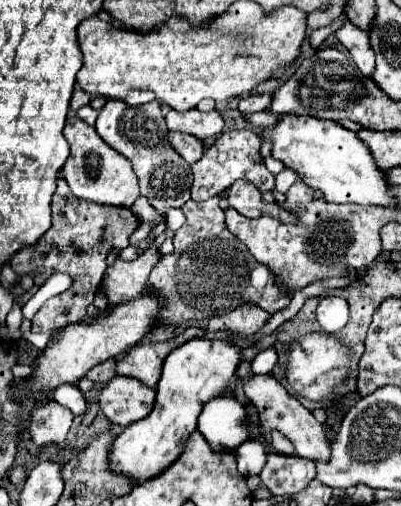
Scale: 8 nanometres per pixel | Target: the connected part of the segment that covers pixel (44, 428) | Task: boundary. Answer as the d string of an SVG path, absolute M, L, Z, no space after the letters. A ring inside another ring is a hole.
M50 399L44 405L38 405L34 409L34 417L30 423L30 435L36 445L46 445L46 443L62 443L66 439L66 433L72 425L74 413Z

